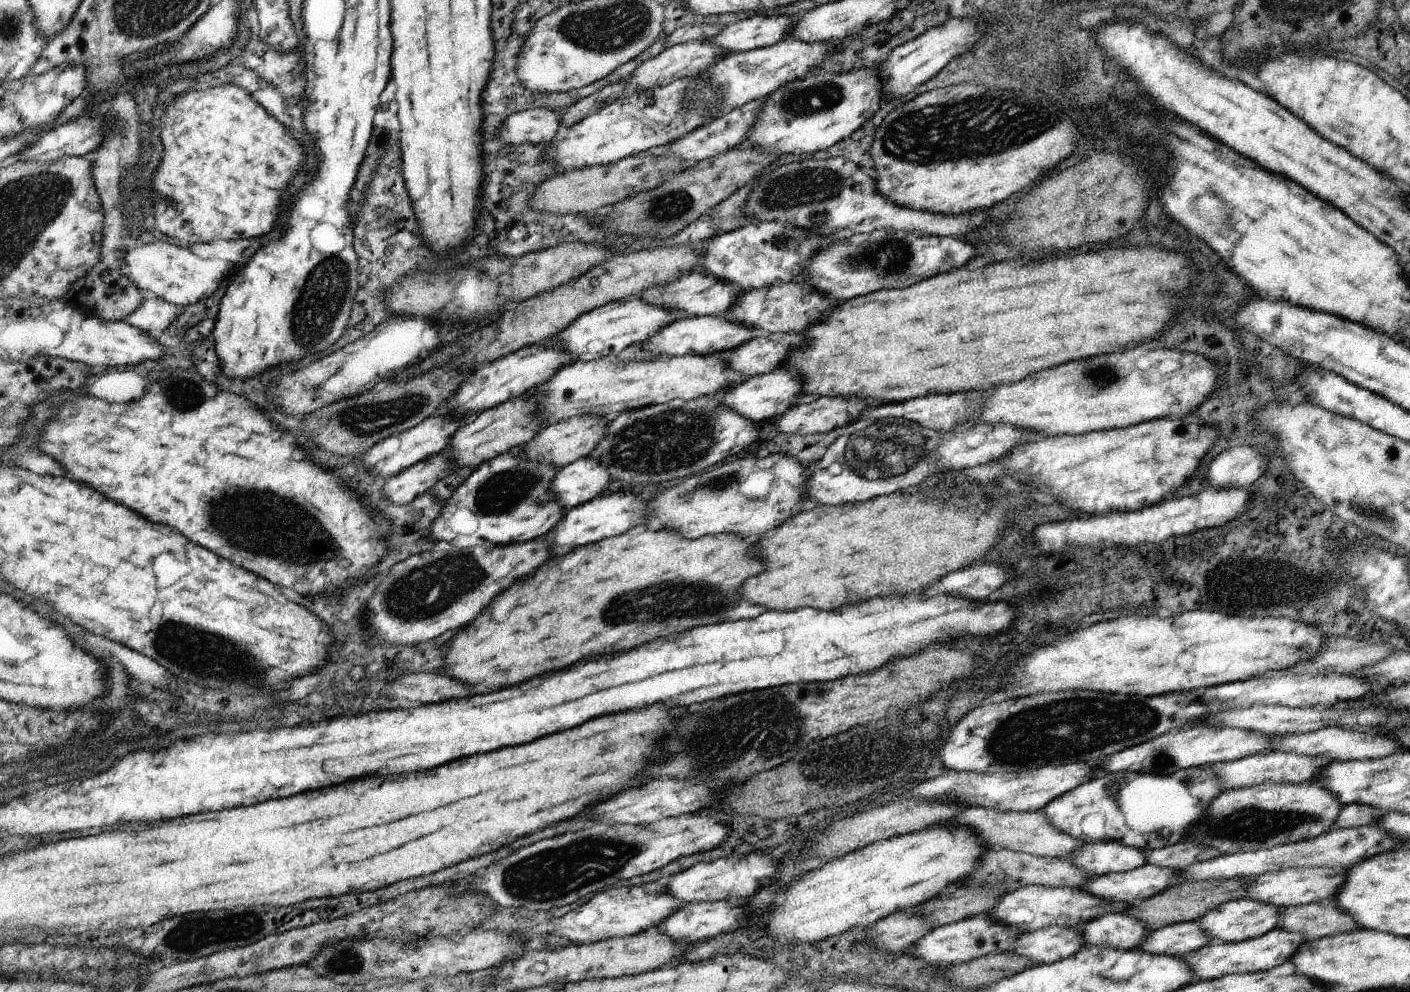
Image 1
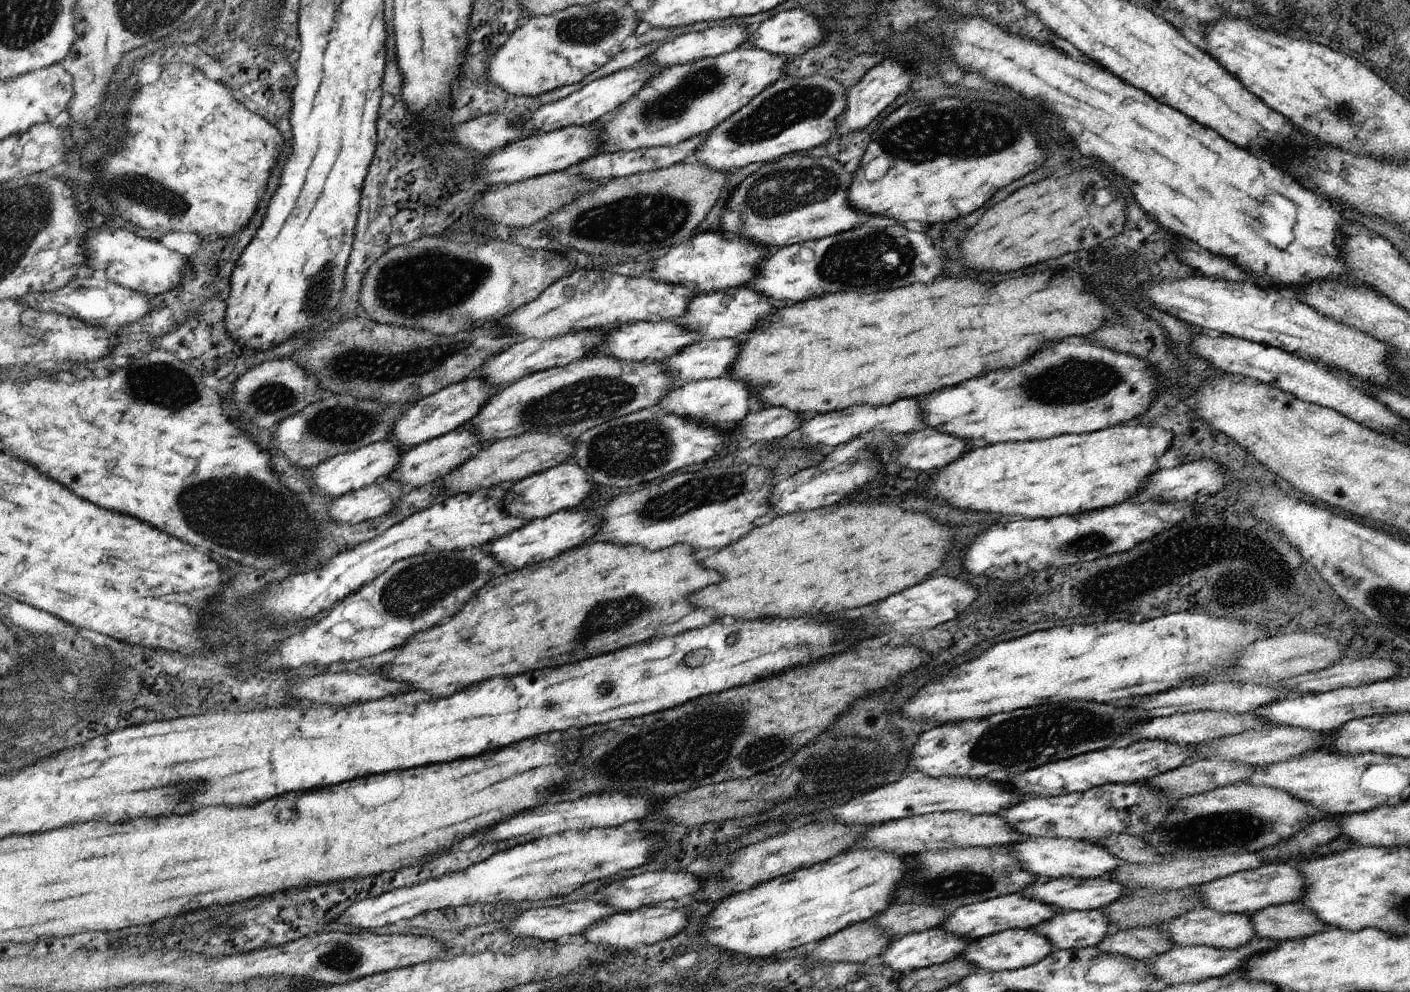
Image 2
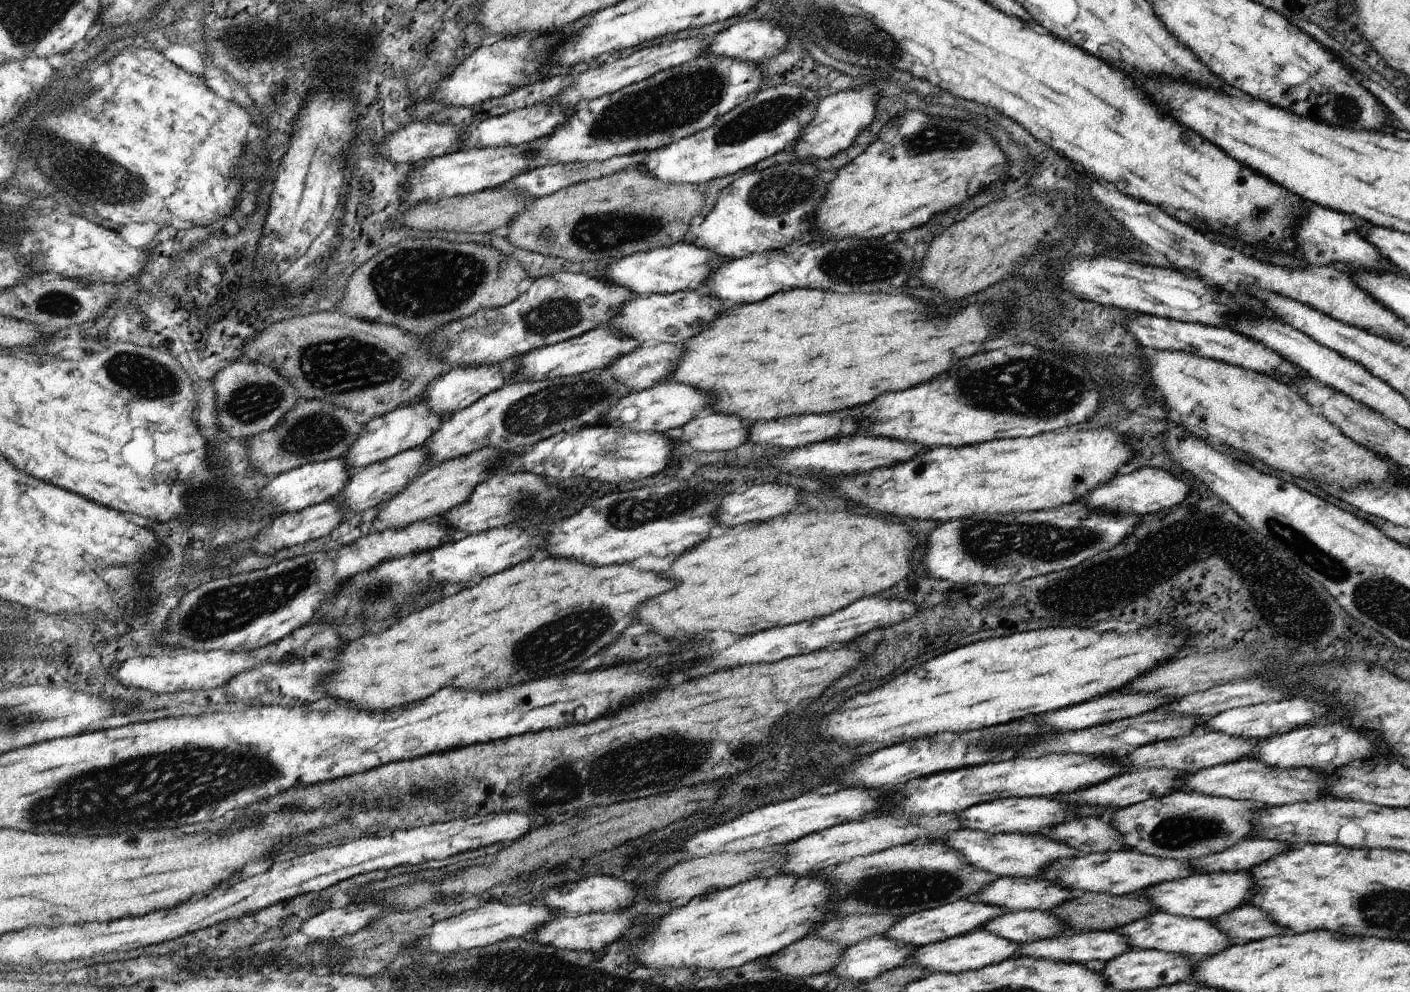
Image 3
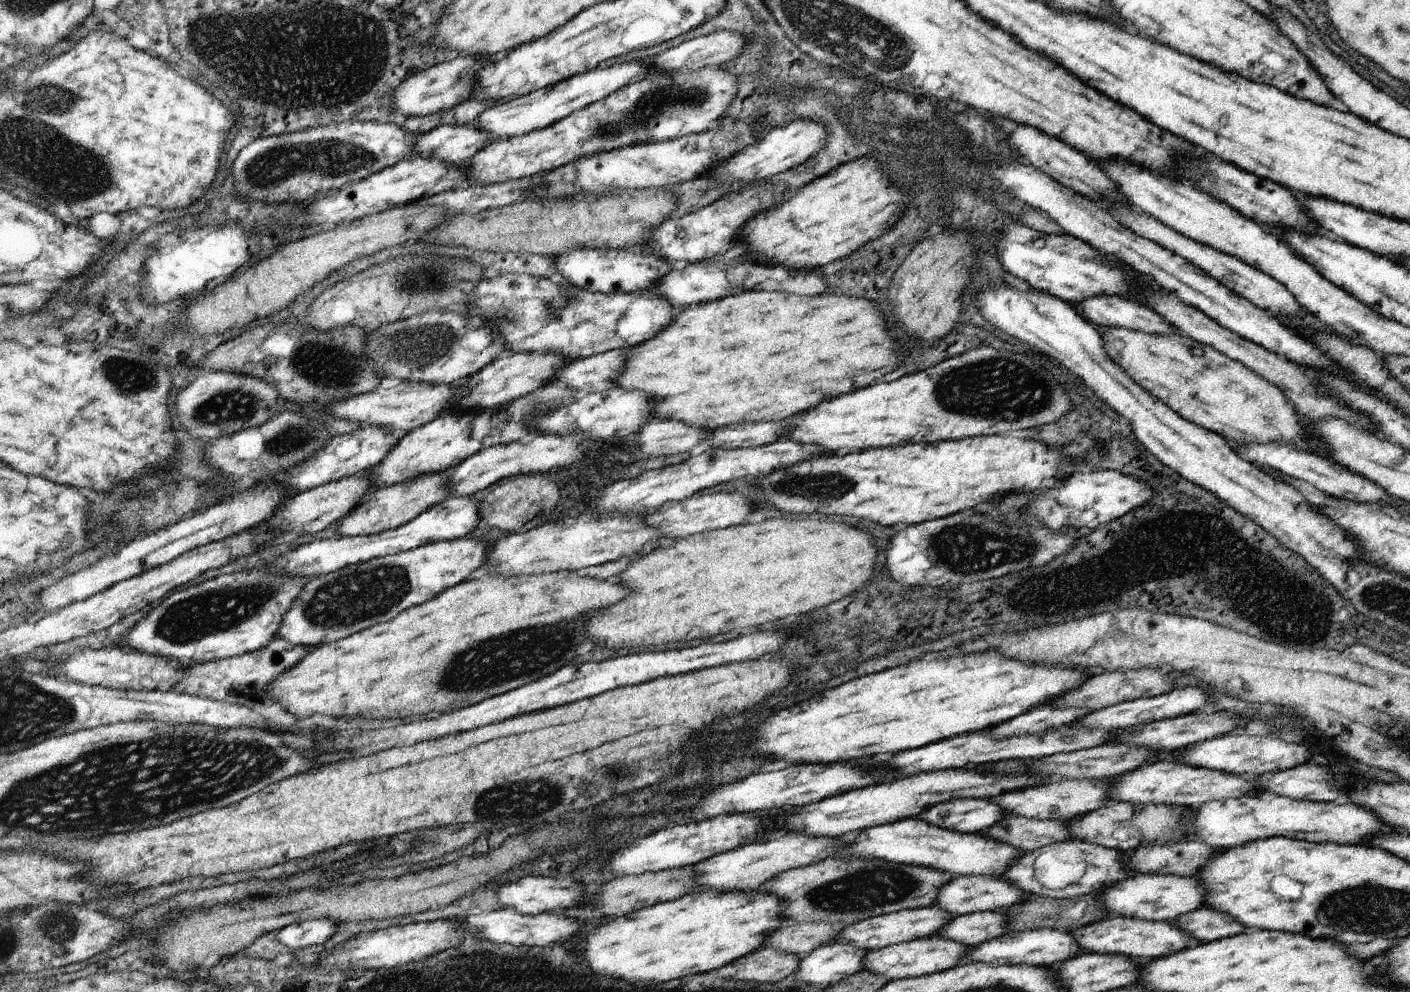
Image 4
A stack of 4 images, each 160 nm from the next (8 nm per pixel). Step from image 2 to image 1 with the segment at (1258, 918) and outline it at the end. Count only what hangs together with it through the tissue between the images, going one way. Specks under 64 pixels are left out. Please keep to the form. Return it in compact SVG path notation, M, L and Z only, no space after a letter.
M1333 899L1316 903L1284 907L1281 910L1279 928L1296 933L1298 930L1304 940L1328 937L1346 933L1359 928L1358 924L1339 907Z

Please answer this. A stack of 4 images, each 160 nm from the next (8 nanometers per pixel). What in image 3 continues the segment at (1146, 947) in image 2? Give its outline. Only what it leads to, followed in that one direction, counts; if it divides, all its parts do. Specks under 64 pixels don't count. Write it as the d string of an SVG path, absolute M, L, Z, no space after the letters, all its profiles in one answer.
M1117 930L1113 931L1086 931L1070 932L1060 937L1020 944L1020 950L1015 957L1030 956L1038 959L1049 959L1061 962L1074 962L1086 965L1104 964L1112 958L1118 957L1127 951L1131 951L1128 940Z

